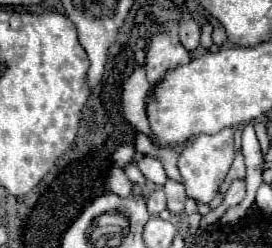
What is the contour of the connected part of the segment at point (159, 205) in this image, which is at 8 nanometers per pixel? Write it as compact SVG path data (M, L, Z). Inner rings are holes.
M155 188L155 190L151 192L149 212L151 212L151 214L159 214L165 206L167 206L167 204L165 204L165 192L163 192L163 188Z

